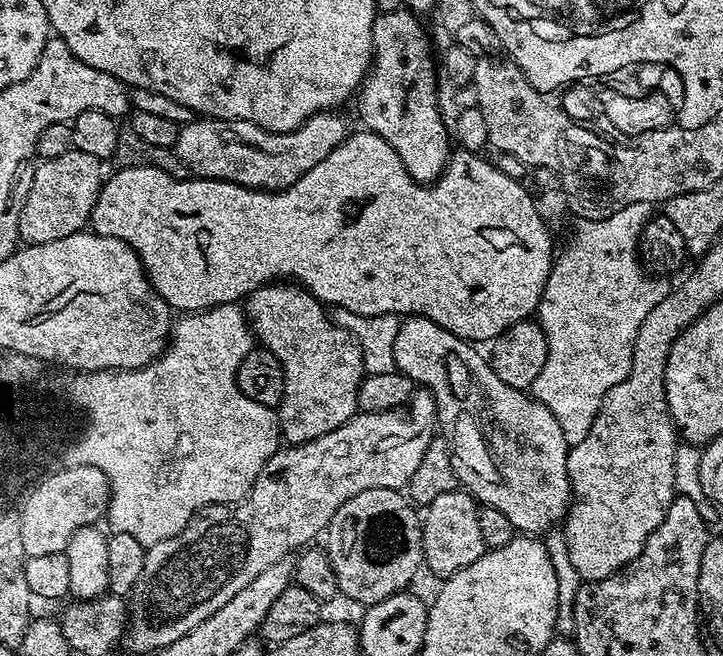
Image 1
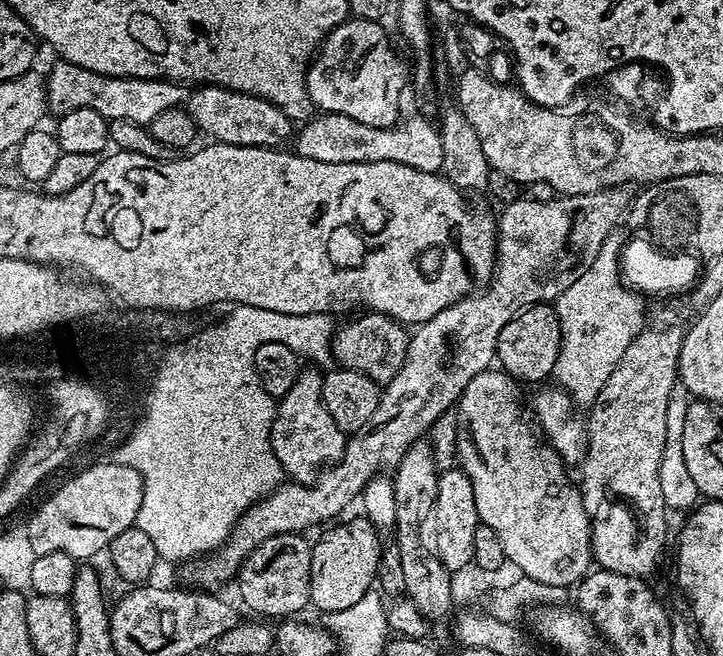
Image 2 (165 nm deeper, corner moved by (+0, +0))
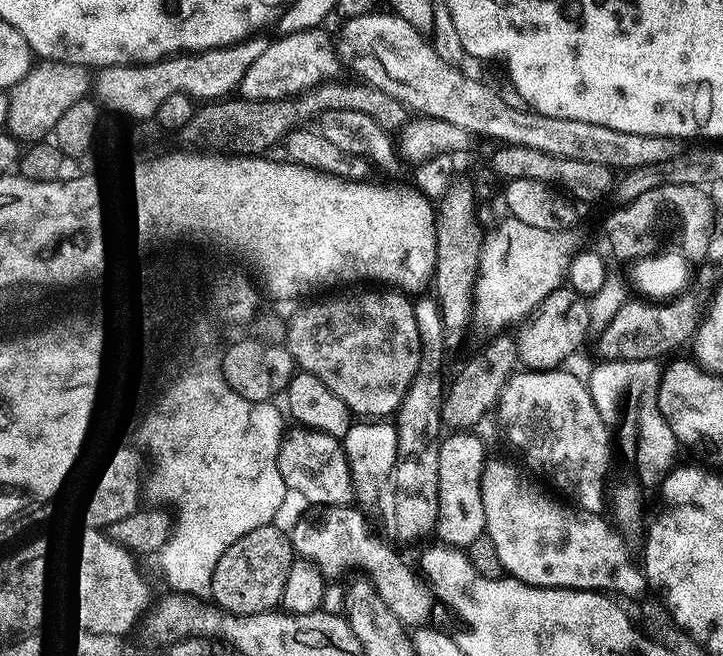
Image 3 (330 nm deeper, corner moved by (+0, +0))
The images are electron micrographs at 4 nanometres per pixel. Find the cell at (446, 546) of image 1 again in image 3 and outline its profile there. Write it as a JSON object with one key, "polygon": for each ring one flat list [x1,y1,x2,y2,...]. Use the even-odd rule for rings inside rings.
{"polygon":[[456,430,439,441,437,510,434,532,439,543,467,549,485,535,486,510,482,510,482,474,486,463,484,444,472,430]]}

